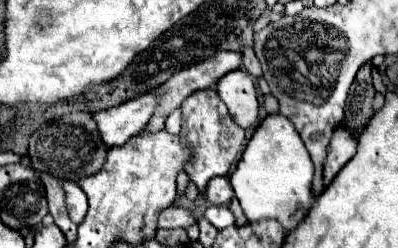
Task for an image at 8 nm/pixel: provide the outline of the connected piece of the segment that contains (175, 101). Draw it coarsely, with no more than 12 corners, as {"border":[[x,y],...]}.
{"border":[[241,50],[217,52],[177,72],[163,90],[165,104],[147,130],[161,130],[165,116],[189,94],[213,88],[241,68]]}

